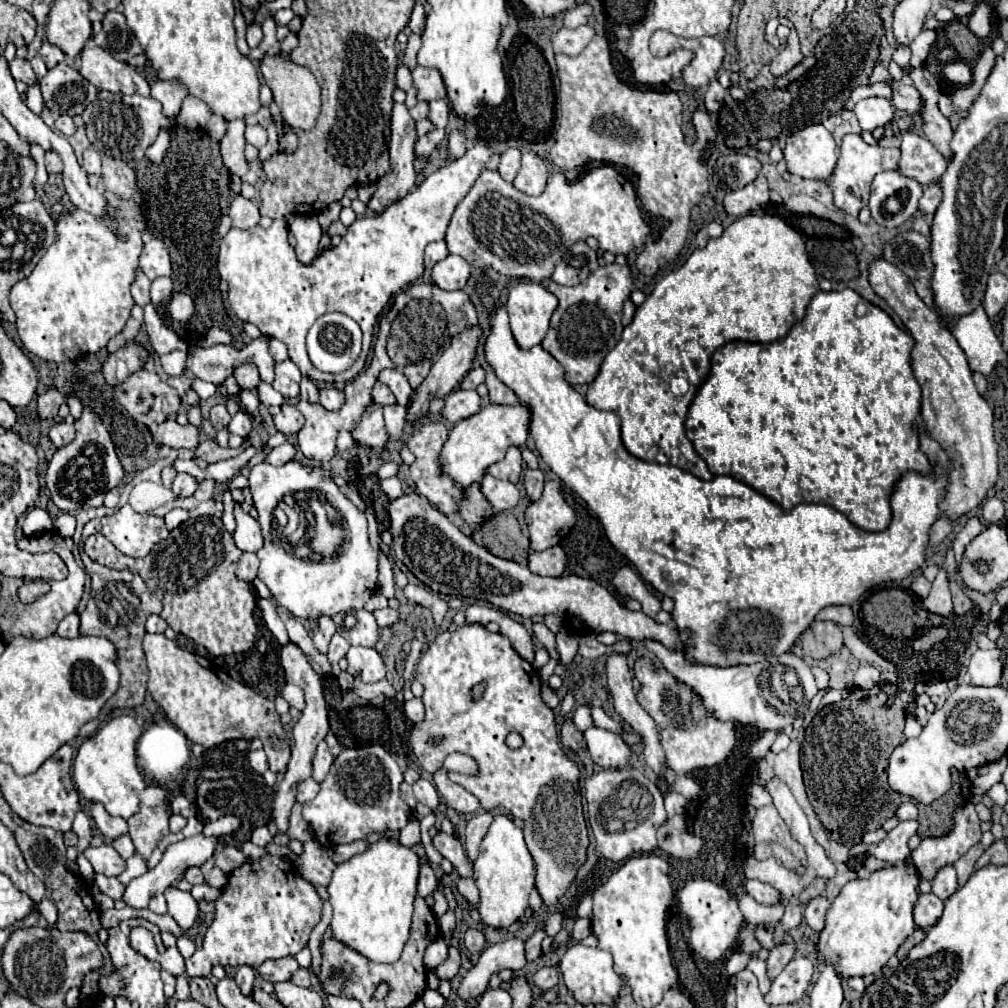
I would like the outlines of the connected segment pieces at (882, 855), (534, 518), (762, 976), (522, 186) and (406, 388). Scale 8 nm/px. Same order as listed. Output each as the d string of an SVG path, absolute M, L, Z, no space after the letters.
M900 821L880 843L865 844L860 843L851 847L849 857L854 857L868 851L876 859L882 859L886 863L902 863L908 859L910 849L908 849L908 839L916 833L918 821Z
M546 481L542 497L526 507L526 525L534 551L560 543L574 523L574 509L564 501L558 481Z
M751 960L748 962L746 968L756 973L758 981L760 981L760 991L762 991L762 993L766 993L766 991L768 991L768 985L766 985L766 977L768 977L768 975L766 975L766 963L761 960Z
M524 153L522 167L514 179L514 185L526 195L540 195L546 187L547 180L546 163L540 157L534 157L534 153Z
M384 369L378 377L380 383L384 383L386 387L390 387L390 391L394 393L396 397L396 403L398 405L406 405L410 395L412 395L412 387L408 383L408 379L404 377L404 373L396 371L396 369Z

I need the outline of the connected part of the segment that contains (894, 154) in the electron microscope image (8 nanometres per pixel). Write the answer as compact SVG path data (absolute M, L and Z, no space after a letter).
M856 133L844 135L842 145L840 145L840 157L836 163L834 173L828 177L828 187L832 189L834 195L834 205L836 209L844 211L846 215L856 217L858 211L868 203L870 197L870 183L874 179L876 173L880 171L888 171L888 169L896 169L900 161L900 149L884 149L880 145L868 145L864 143L864 139Z

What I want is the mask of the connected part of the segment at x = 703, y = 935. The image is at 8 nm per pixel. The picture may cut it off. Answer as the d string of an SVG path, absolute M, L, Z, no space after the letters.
M706 879L688 881L684 889L678 893L678 901L690 925L690 947L696 951L698 957L708 961L722 959L734 941L740 945L742 951L748 951L748 953L762 949L754 937L754 927L746 923L746 919L742 917L736 899L728 897L728 891L718 887L716 883Z

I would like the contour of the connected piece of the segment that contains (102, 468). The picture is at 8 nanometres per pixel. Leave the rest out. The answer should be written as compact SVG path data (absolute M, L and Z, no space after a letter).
M86 405L82 409L82 415L80 419L74 421L74 427L76 427L74 441L70 441L68 445L64 445L64 449L58 449L54 453L46 471L46 485L52 493L50 497L54 505L72 515L80 509L102 505L104 495L110 489L114 489L124 477L110 433L102 423L102 417L98 417L92 407Z

